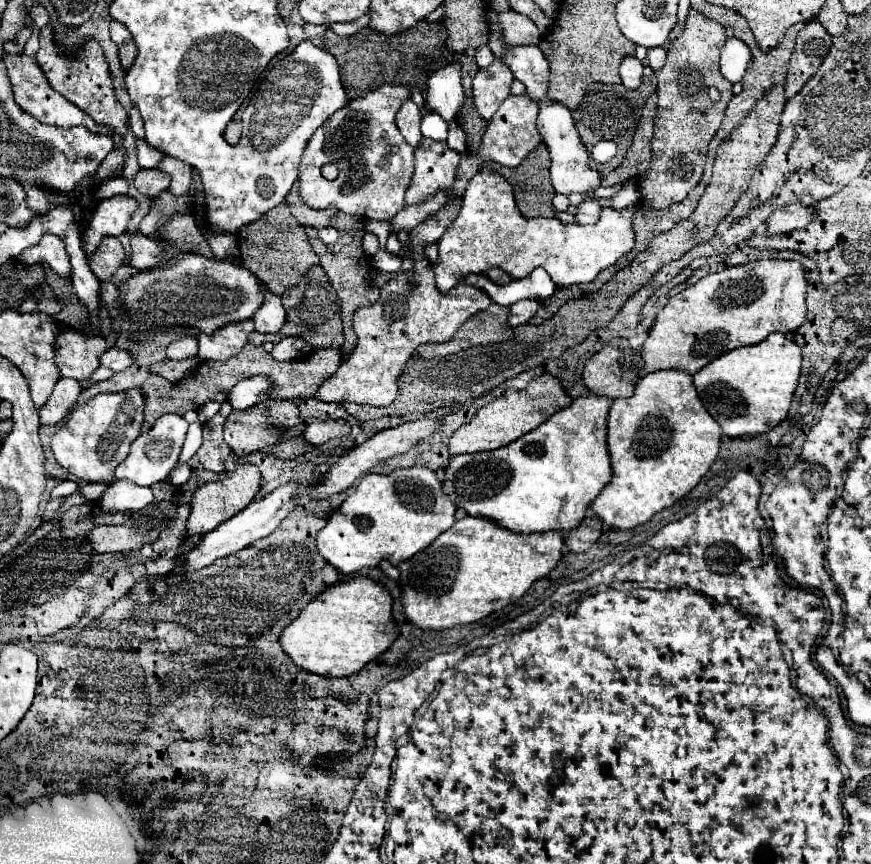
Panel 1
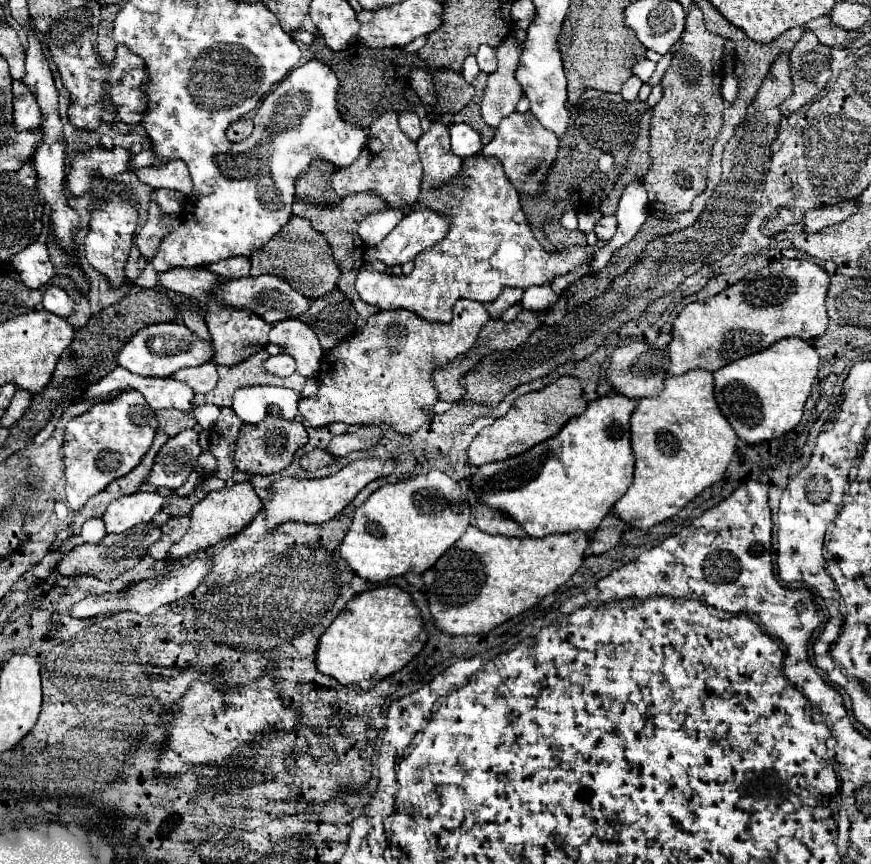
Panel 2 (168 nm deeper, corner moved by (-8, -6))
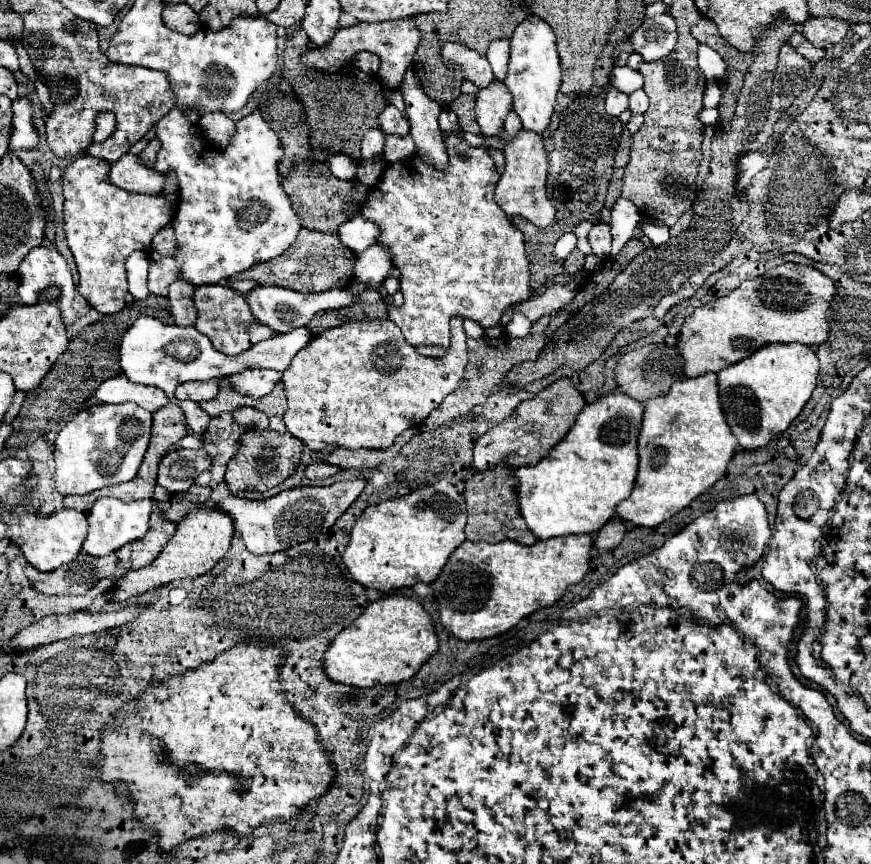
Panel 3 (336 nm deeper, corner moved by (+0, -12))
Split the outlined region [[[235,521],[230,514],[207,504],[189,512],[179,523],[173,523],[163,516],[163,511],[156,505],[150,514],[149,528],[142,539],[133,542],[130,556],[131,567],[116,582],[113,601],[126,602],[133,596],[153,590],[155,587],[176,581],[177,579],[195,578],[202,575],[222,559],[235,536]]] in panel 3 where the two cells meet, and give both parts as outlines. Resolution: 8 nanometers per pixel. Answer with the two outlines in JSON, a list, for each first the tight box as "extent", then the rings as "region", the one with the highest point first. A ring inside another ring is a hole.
[{"extent":[111,504,235,602],"region":[[[207,504],[195,508],[177,523],[174,536],[152,563],[142,569],[126,570],[125,574],[116,582],[111,599],[115,602],[126,602],[131,597],[153,590],[155,587],[177,579],[195,578],[210,571],[216,562],[230,550],[230,543],[232,543],[235,533],[235,521],[230,514],[225,514],[216,506]]]},{"extent":[130,505,177,569],"region":[[[156,505],[150,514],[149,528],[142,539],[133,542],[130,562],[132,569],[142,569],[152,563],[160,555],[177,529],[173,523],[163,516],[163,511]]]}]

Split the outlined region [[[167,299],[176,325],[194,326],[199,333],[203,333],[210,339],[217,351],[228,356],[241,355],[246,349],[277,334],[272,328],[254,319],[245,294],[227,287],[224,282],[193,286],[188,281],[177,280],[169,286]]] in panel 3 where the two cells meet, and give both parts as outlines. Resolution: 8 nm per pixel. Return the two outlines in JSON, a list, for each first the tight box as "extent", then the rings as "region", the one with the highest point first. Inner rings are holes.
[{"extent":[167,280,197,327],"region":[[[177,280],[169,286],[167,299],[171,305],[174,323],[181,327],[191,327],[196,323],[197,312],[192,301],[195,286],[188,281]]]},{"extent":[192,282,277,356],"region":[[[224,282],[195,286],[192,301],[197,312],[194,327],[199,333],[203,333],[210,339],[217,351],[228,356],[241,355],[246,349],[250,349],[265,339],[271,339],[277,334],[272,328],[254,319],[245,294],[227,287]]]}]

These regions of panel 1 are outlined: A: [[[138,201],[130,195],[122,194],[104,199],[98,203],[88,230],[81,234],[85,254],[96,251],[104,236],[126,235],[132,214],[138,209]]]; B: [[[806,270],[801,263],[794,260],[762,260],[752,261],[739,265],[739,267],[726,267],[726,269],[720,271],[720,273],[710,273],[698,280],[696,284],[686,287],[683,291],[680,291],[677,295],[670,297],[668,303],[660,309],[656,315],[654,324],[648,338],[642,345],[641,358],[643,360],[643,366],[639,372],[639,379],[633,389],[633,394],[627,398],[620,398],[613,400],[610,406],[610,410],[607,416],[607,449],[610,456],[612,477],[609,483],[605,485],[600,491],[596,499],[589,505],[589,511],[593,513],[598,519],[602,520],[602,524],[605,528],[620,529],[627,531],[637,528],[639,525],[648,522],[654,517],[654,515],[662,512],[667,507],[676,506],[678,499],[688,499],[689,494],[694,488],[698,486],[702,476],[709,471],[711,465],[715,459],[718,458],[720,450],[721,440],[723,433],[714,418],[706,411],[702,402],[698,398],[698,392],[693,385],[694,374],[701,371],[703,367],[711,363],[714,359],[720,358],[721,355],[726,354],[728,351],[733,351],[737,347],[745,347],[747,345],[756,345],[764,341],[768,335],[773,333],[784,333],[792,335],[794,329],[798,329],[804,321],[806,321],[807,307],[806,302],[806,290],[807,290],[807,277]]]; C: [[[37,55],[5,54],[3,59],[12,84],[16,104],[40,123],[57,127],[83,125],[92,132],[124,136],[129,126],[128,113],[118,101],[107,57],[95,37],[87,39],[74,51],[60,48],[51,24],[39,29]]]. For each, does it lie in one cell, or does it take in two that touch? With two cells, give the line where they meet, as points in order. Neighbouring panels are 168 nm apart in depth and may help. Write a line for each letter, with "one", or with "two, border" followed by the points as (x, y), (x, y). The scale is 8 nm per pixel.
A: one
B: two, border (692, 376), (681, 370), (660, 369), (648, 372), (639, 378)
C: two, border (35, 57), (47, 82), (81, 108), (97, 125), (105, 126), (111, 133)

